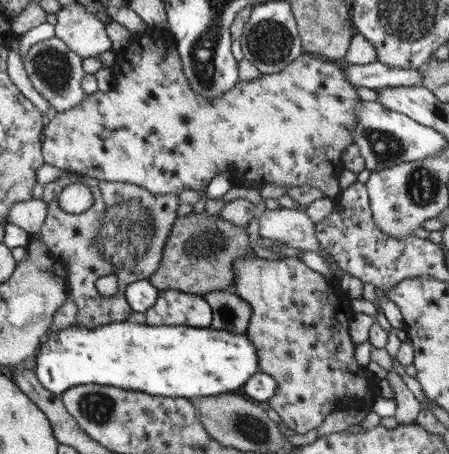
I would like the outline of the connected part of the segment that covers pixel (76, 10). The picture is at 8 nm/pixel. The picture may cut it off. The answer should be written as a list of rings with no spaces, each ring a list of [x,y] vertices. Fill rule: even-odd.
[[[70,3],[61,7],[56,14],[55,37],[62,40],[76,55],[84,58],[98,56],[112,50],[112,43],[107,35],[105,24],[92,13],[86,11],[84,5]]]

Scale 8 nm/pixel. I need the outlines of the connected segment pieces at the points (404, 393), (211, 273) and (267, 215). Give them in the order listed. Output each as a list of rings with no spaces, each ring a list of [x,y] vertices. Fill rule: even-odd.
[[[394,369],[387,371],[386,380],[390,383],[391,391],[394,392],[394,400],[396,402],[394,420],[399,425],[415,423],[420,410],[422,410],[421,402],[413,396],[412,392],[410,392],[400,375]]]
[[[190,213],[178,217],[172,225],[170,234],[167,236],[159,260],[158,270],[147,278],[159,290],[180,290],[194,295],[203,296],[204,293],[214,291],[228,291],[233,288],[234,271],[233,262],[240,257],[251,255],[253,252],[248,233],[248,226],[236,226],[224,220],[219,214],[208,215],[202,213]]]
[[[304,208],[275,211],[266,209],[258,219],[262,237],[281,242],[290,248],[314,251],[320,255],[322,248],[317,228]]]

